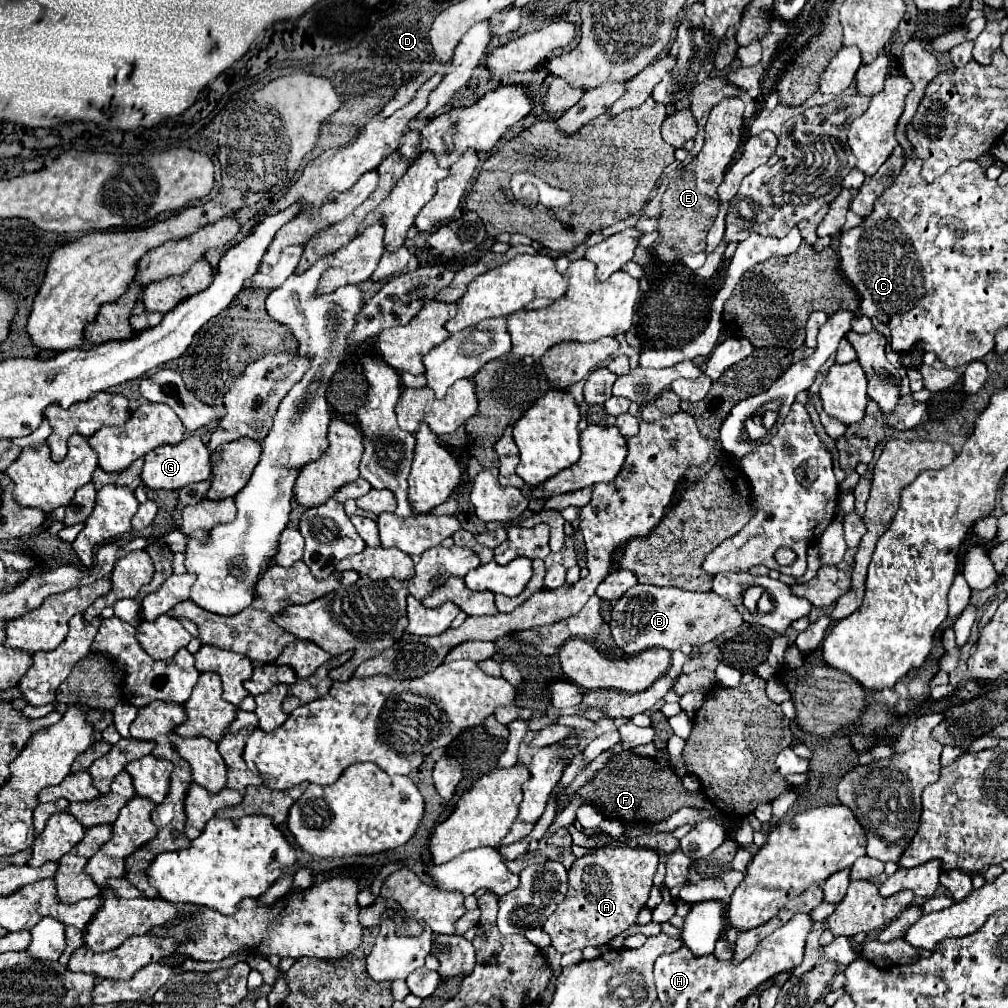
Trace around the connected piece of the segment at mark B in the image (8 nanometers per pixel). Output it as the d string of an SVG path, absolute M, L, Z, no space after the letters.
M634 585L630 587L610 611L610 631L616 647L626 655L636 655L650 647L664 647L668 651L680 649L684 643L692 647L702 647L714 641L722 633L736 629L744 623L742 615L730 605L730 601L718 597L716 593L692 593L676 587L654 587L654 585Z

